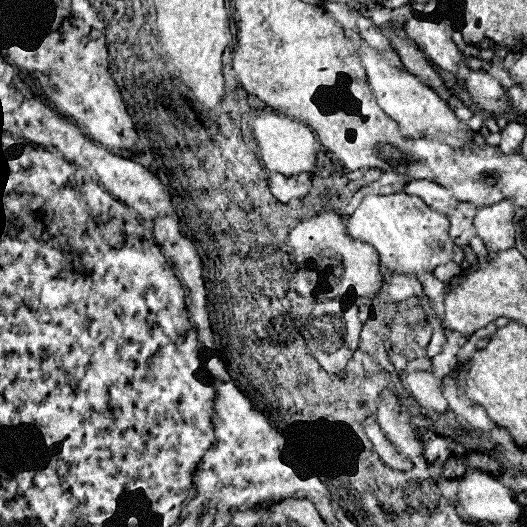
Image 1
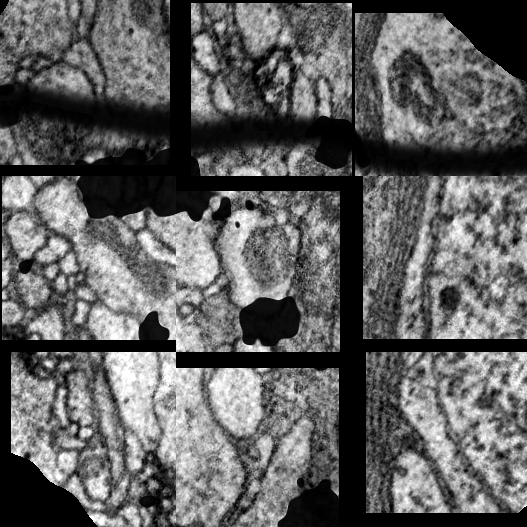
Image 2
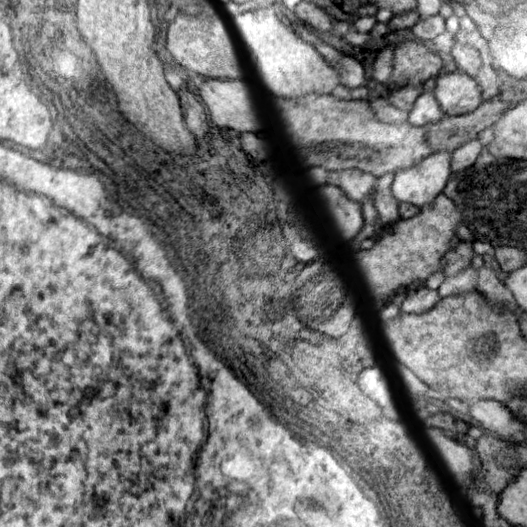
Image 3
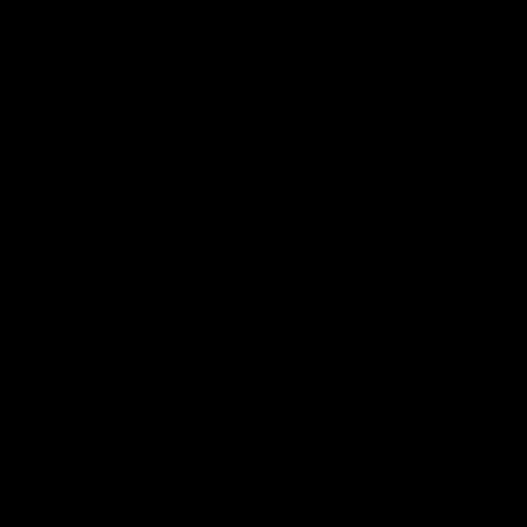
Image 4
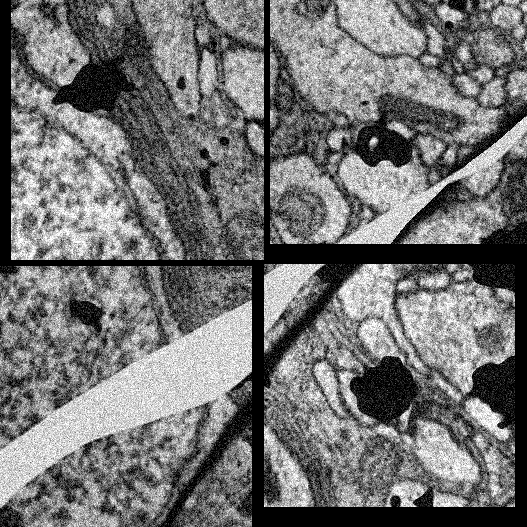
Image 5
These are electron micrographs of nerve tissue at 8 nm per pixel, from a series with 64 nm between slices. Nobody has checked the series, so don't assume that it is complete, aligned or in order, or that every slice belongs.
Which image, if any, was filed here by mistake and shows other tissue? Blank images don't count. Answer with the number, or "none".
none

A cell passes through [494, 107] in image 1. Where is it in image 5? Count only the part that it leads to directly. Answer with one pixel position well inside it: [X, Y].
[453, 16]

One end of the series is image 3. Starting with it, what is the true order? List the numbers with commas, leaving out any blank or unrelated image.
3, 5, 2, 1

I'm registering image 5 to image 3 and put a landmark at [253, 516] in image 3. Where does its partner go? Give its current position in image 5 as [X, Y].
[205, 518]

